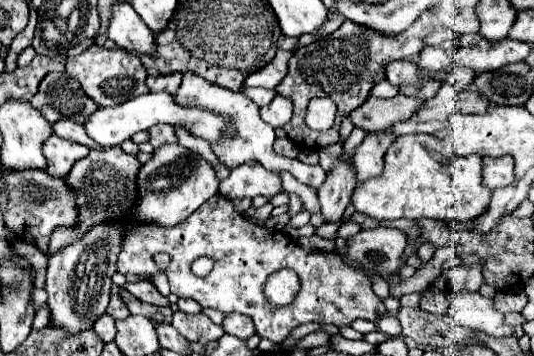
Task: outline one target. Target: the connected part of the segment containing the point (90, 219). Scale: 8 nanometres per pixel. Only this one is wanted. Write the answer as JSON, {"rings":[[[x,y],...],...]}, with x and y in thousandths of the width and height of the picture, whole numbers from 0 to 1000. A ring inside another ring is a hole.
{"rings":[[[200,413],[193,424],[170,424],[167,441],[144,452],[125,492],[129,525],[144,542],[144,581],[148,581],[148,632],[144,638],[110,638],[92,683],[92,716],[114,705],[122,688],[144,677],[155,654],[174,643],[185,621],[223,621],[227,604],[238,610],[253,576],[257,553],[257,480],[264,458],[238,435],[227,413]]]}

